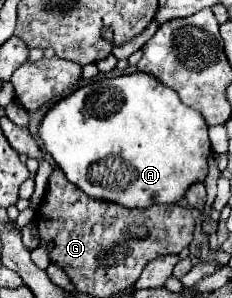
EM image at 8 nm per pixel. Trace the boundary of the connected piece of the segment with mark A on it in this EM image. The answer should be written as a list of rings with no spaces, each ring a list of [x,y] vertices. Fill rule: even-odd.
[[[141,71],[95,81],[61,99],[47,111],[39,127],[39,137],[43,139],[47,153],[57,161],[73,185],[93,199],[113,201],[127,209],[177,203],[193,183],[205,181],[209,171],[207,159],[211,155],[211,143],[203,115],[193,107],[187,107],[175,91]]]

